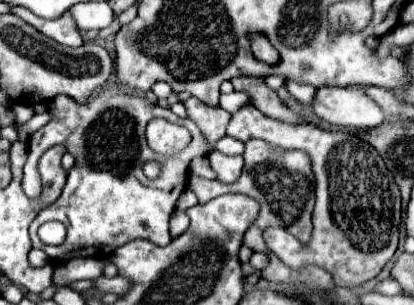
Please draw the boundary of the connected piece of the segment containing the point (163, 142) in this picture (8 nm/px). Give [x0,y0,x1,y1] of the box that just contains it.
[146,119,190,155]

